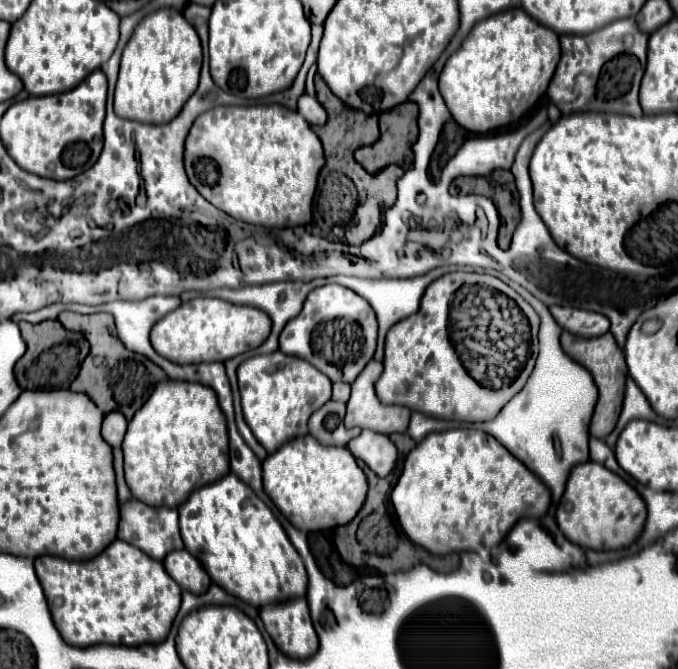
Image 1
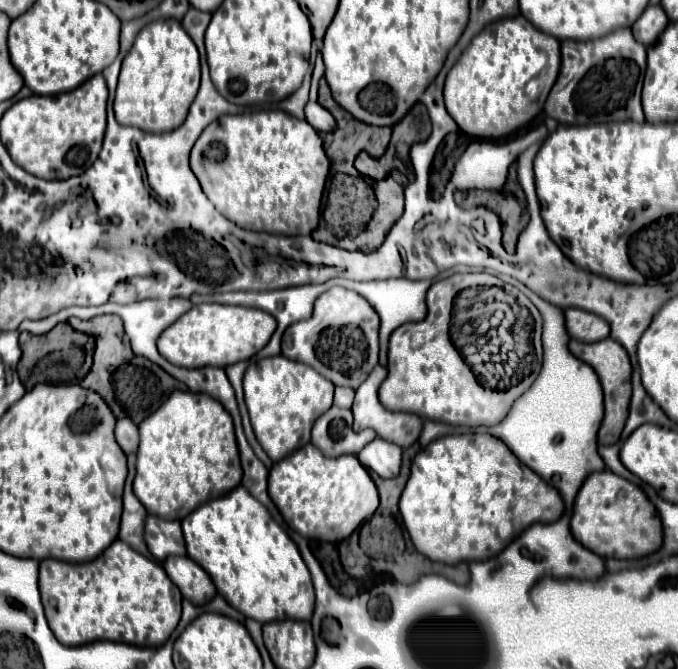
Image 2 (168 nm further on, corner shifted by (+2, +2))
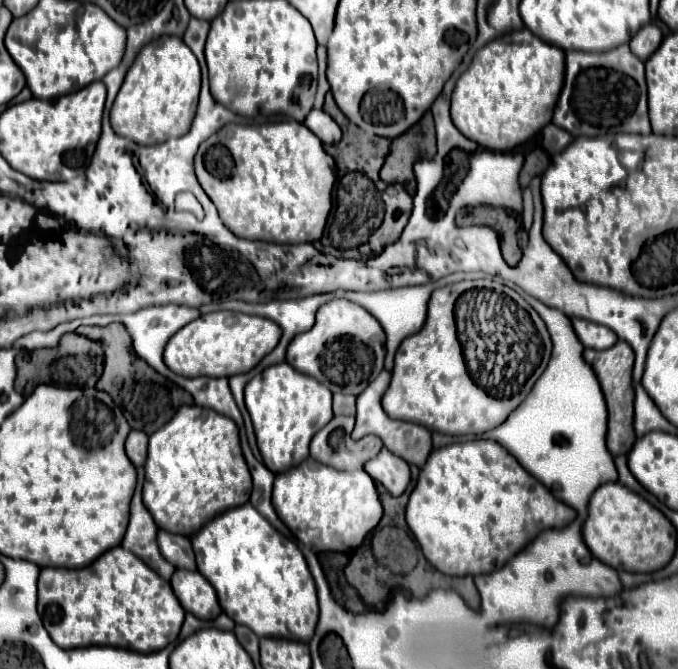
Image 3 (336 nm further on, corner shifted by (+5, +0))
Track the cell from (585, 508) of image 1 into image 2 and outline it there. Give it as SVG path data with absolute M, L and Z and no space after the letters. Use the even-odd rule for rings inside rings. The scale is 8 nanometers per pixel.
M610 470L592 472L584 480L584 484L578 490L576 500L574 500L570 530L572 530L572 536L584 548L596 552L598 556L606 556L606 558L638 558L638 556L654 552L660 546L660 516L658 516L654 504L646 498L646 494L638 486L634 486L632 482L624 480L622 476L618 476Z

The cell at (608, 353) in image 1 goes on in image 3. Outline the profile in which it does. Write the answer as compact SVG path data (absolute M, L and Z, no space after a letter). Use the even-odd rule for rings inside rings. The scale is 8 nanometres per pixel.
M617 342L609 350L585 350L585 362L595 370L601 390L605 394L607 410L609 410L609 432L607 432L607 446L613 456L629 454L635 444L635 430L633 430L633 384L631 384L631 370L635 354L627 342Z

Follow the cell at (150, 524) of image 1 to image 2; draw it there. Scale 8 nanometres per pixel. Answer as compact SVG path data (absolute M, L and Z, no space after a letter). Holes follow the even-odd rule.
M158 516L144 518L144 542L156 560L166 560L166 556L184 556L186 544L178 520L164 520Z

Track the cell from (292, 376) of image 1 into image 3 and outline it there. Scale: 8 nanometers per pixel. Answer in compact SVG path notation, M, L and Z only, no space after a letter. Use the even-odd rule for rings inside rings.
M287 362L269 366L261 376L255 376L245 386L245 404L251 414L263 462L273 474L291 470L309 456L311 438L331 418L331 392L321 382L293 370Z

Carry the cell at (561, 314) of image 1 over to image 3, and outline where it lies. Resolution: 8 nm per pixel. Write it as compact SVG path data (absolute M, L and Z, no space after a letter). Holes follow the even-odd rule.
M573 318L573 328L575 334L579 336L579 340L583 342L585 348L593 348L593 350L605 350L609 346L613 346L617 342L617 334L613 334L613 330L589 322L589 320L581 320L581 318Z

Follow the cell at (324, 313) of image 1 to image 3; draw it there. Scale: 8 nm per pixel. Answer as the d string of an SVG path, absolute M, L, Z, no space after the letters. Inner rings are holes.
M335 298L319 308L317 322L309 332L297 334L287 350L287 364L293 366L297 372L303 372L323 386L327 386L333 394L353 394L359 396L383 370L385 362L385 332L381 324L359 304L353 304L343 298Z

